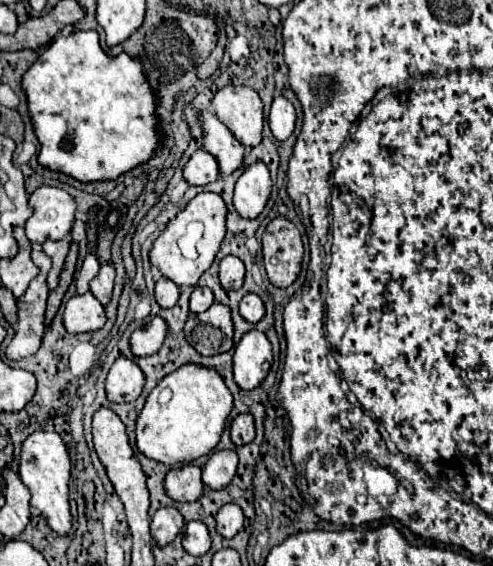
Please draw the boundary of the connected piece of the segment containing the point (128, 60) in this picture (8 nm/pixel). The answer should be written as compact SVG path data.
M72 31L70 35L54 39L46 53L24 73L22 87L40 141L38 163L42 167L60 171L78 181L110 181L150 161L162 147L162 131L158 129L156 115L158 95L142 69L142 59L128 53L108 55L100 47L98 31Z

